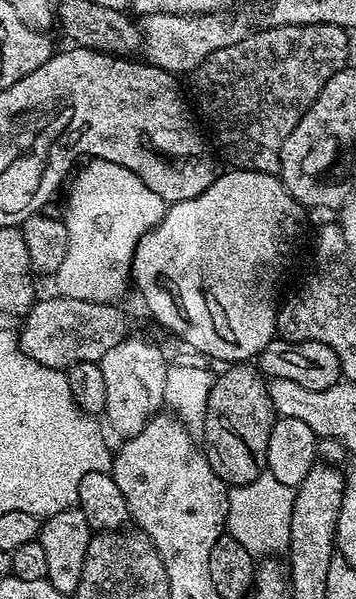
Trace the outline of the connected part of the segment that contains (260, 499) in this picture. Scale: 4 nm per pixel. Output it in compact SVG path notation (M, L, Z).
M263 472L256 480L230 490L230 511L226 529L248 552L255 556L278 554L290 549L290 525L295 487L280 484L276 476Z

